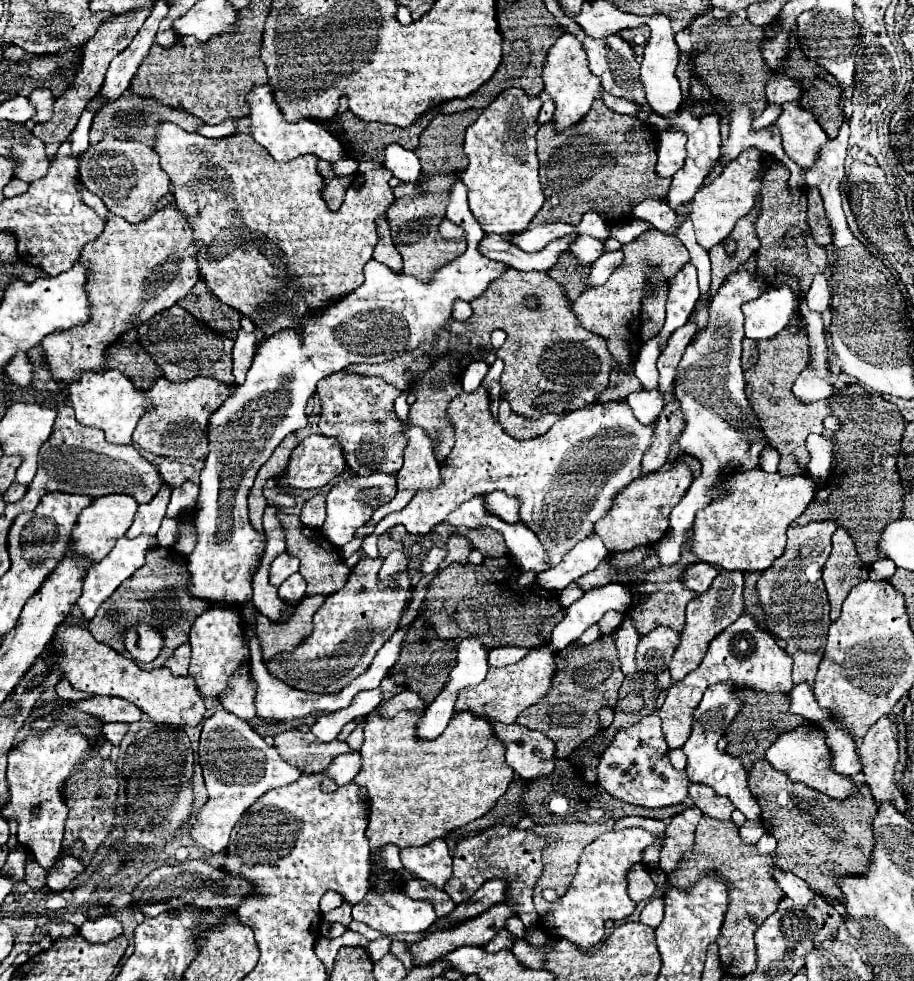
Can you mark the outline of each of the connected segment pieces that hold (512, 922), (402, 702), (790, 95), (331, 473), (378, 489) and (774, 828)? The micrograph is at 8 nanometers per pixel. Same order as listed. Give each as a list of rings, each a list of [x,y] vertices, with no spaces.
[[[512,915],[512,917],[506,921],[506,929],[510,931],[510,935],[512,935],[514,939],[522,939],[522,937],[524,937],[524,933],[526,933],[524,923],[522,923],[522,921],[520,921],[520,917],[516,917],[516,915]]]
[[[404,689],[402,693],[398,693],[394,699],[390,699],[388,703],[384,703],[384,707],[380,709],[384,715],[394,717],[398,711],[414,711],[414,713],[424,713],[426,711],[426,703],[420,699],[418,693]]]
[[[772,73],[764,91],[766,91],[766,99],[776,105],[782,105],[788,101],[800,101],[802,97],[800,81],[794,77],[788,77],[786,73]]]
[[[308,435],[290,455],[284,481],[294,489],[320,489],[342,475],[346,459],[336,437]]]
[[[370,475],[370,477],[352,477],[336,487],[332,487],[332,491],[326,497],[326,507],[328,507],[328,517],[326,523],[322,527],[326,539],[334,545],[334,547],[342,547],[348,541],[352,541],[354,531],[362,525],[366,525],[372,517],[372,513],[390,503],[396,495],[396,475]]]
[[[760,759],[748,771],[748,787],[758,799],[766,831],[778,841],[776,863],[804,879],[816,895],[842,903],[844,893],[840,891],[836,877],[866,873],[868,863],[872,861],[872,819],[876,817],[878,807],[868,785],[858,785],[860,793],[856,797],[836,801],[803,783],[792,782],[766,759]]]

